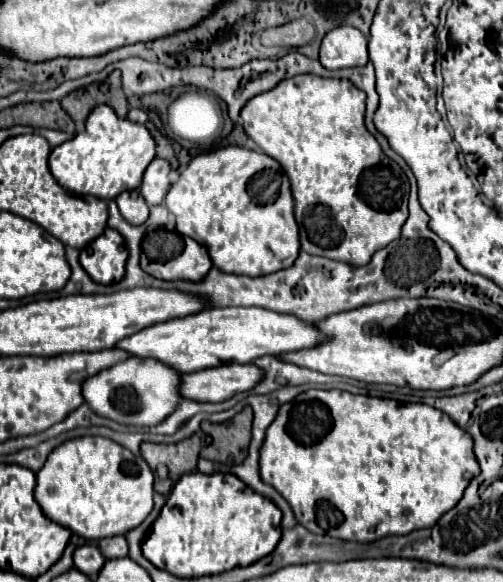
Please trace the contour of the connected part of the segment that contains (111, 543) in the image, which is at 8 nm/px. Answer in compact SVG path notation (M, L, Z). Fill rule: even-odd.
M122 535L100 539L98 547L100 547L100 553L104 555L104 559L118 559L118 557L128 555L128 543L126 543L126 539Z

